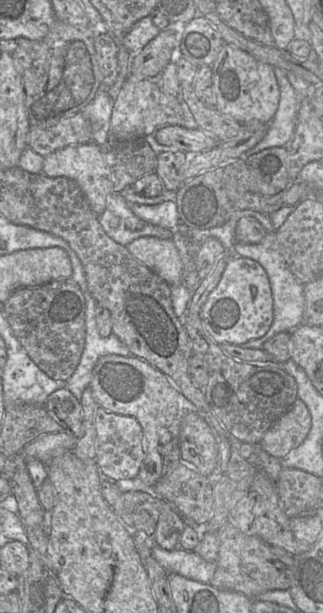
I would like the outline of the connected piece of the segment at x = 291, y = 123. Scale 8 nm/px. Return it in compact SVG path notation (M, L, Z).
M274 67L280 90L277 111L268 125L264 138L253 148L244 153L246 158L271 147L286 147L293 138L300 98L286 76L286 70Z

